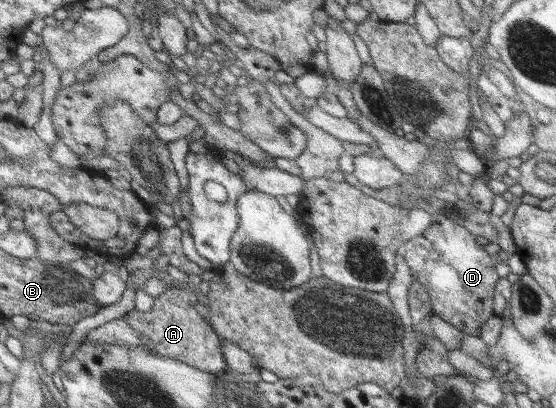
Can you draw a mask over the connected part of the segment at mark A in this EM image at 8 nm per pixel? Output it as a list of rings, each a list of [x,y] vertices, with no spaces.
[[[179,286],[168,287],[163,294],[154,298],[149,311],[140,311],[135,307],[123,317],[127,319],[127,325],[139,333],[139,346],[142,349],[165,358],[174,358],[203,373],[223,374],[227,368],[223,358],[222,339],[196,310],[197,302],[195,292]]]

